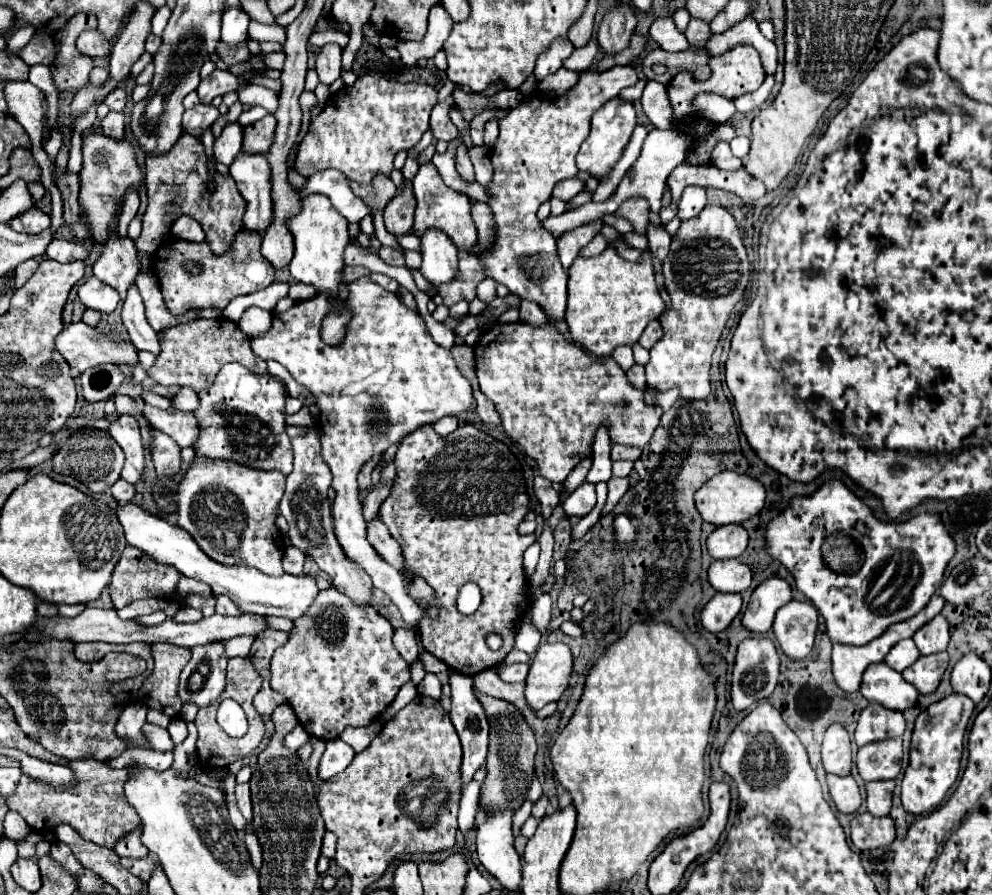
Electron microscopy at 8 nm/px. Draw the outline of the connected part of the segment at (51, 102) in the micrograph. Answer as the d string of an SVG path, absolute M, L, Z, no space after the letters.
M30 66L30 78L34 86L38 86L44 94L48 94L48 106L50 106L50 122L48 128L56 128L56 114L58 114L58 88L52 84L52 72L48 66Z

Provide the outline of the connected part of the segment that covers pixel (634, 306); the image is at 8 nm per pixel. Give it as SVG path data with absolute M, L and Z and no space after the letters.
M612 244L598 256L578 256L568 268L566 324L574 342L598 356L610 356L618 346L638 342L644 328L664 310L664 300L654 284L652 256L642 252L640 262L620 258Z

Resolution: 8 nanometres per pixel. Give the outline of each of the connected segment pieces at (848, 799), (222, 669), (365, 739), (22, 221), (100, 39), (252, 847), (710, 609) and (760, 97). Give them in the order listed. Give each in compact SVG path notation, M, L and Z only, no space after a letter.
M828 774L826 780L828 780L830 796L832 796L836 808L842 814L854 814L862 804L862 798L860 798L860 792L858 792L858 786L856 786L854 778L852 776L842 778L842 776Z
M222 644L196 646L190 662L180 674L180 700L182 704L196 704L206 708L214 704L226 688L226 662Z
M376 718L376 720L372 720L368 726L360 726L360 728L350 726L350 728L346 728L346 730L340 734L340 738L342 738L346 744L350 744L356 752L362 752L362 750L370 744L370 740L378 734L378 728L382 728L382 722Z
M32 208L30 212L24 212L22 216L16 216L10 226L16 232L26 232L26 234L40 234L42 230L50 228L50 214L46 214L40 208Z
M86 30L80 34L76 46L82 54L96 58L102 56L102 48L110 48L110 40L106 40L98 30Z
M247 832L244 835L244 842L246 842L246 848L250 852L250 860L252 860L252 866L254 868L260 868L262 864L262 848L258 844L258 838L254 836L253 832Z
M714 594L714 598L700 612L700 622L708 632L724 630L742 608L740 594Z
M766 76L764 84L762 84L758 90L754 90L754 92L750 92L750 94L744 94L744 96L740 96L740 98L734 100L736 110L738 110L738 112L752 112L752 110L762 108L762 106L766 104L768 96L770 96L772 86L774 86L774 76Z

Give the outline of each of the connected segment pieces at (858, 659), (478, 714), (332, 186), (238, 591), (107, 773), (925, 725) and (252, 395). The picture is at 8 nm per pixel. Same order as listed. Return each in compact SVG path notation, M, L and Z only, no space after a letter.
M934 594L932 600L930 600L930 604L928 604L918 616L914 616L914 618L910 618L910 620L906 620L906 622L898 622L898 624L890 626L890 628L886 630L886 634L878 636L878 638L872 640L870 644L864 644L864 646L842 646L842 644L836 646L836 644L834 644L834 648L832 648L832 672L834 672L836 684L838 684L844 692L858 692L858 690L860 690L860 684L862 684L862 674L864 674L866 666L870 666L870 664L874 664L874 662L884 662L886 654L890 652L890 648L892 648L896 642L900 642L900 640L904 640L904 638L912 638L914 632L916 632L918 628L922 628L926 622L930 622L936 614L940 614L942 608L944 608L942 596Z
M452 674L450 676L450 688L452 688L452 710L450 710L450 720L460 736L460 742L462 742L462 772L460 772L460 788L464 788L474 772L484 766L486 762L486 754L488 754L488 720L486 720L486 714L480 706L480 702L476 700L476 694L474 694L474 684L472 684L472 678L470 676L464 676L464 674Z
M320 170L314 176L306 178L302 189L292 188L302 198L311 193L326 194L332 200L332 206L342 212L348 222L360 222L364 216L370 214L370 206L362 198L354 196L354 192L350 190L350 180L342 176L340 170Z
M126 502L126 504L118 504L114 508L126 540L130 546L142 550L144 554L148 554L150 558L158 560L160 564L172 564L180 574L206 582L214 594L226 594L228 598L232 598L232 602L240 608L240 612L250 612L250 614L264 614L264 616L284 616L290 620L298 620L300 616L306 614L306 610L312 606L312 602L318 596L318 586L316 586L316 578L310 574L284 574L284 576L266 576L262 572L258 572L256 568L230 568L224 564L218 564L214 560L210 560L194 542L194 538L184 532L180 526L168 524L164 518L148 512L146 508L142 508L140 504L134 502Z
M98 760L70 762L70 768L78 778L78 786L64 792L56 792L54 788L22 774L14 796L8 800L8 808L18 812L38 832L50 832L54 824L66 822L76 828L82 838L106 848L114 848L120 836L138 826L138 814L134 808L130 808L122 788L126 782L126 768L112 770L106 762Z
M950 694L920 712L910 742L910 764L902 778L902 806L914 816L930 814L952 788L960 774L964 734L974 712L974 702L962 694Z
M238 362L224 364L216 374L216 380L206 390L198 392L200 404L194 410L198 436L192 446L196 456L234 460L254 470L278 470L282 474L290 474L292 446L284 432L286 398L286 386L276 376L252 374Z

